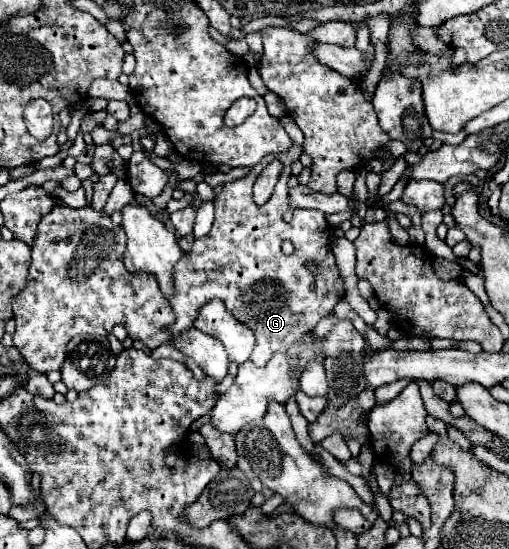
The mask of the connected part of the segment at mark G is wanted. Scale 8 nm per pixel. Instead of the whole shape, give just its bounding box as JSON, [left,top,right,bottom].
[170,143,344,359]

